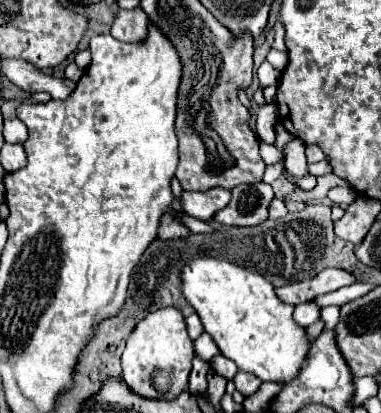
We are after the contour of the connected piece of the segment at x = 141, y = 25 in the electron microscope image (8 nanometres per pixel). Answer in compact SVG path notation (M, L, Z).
M119 8L119 12L113 18L111 36L115 36L121 42L139 42L147 36L147 20L149 18L141 8Z

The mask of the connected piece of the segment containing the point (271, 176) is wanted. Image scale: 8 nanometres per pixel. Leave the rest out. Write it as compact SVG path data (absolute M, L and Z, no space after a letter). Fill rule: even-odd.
M285 158L282 162L277 162L277 164L271 164L267 170L265 170L265 176L263 176L263 180L265 182L273 182L275 178L279 178L281 174L283 174L283 170L285 170Z

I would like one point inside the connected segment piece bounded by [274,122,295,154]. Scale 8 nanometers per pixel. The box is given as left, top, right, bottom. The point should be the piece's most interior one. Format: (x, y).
(282, 136)

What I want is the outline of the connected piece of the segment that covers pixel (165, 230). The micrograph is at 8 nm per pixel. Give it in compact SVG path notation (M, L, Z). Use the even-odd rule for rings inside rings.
M169 212L165 214L165 220L159 224L159 238L177 238L177 236L187 236L189 230L185 226L181 226L179 222L175 222L175 216Z

